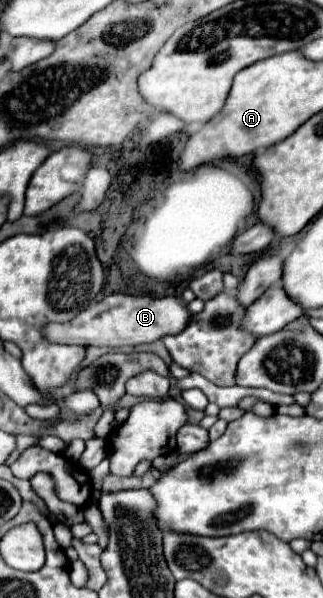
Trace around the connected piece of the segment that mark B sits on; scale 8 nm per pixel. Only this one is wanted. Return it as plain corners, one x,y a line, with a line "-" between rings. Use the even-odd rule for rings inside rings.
114,293
114,295
104,297
100,303
88,305
70,323
48,325
44,329
44,335
54,343
66,343
66,345
82,345
82,347
96,345
96,347
108,348
130,345
134,347
142,343
154,343
166,335
180,333
188,325
190,319
192,319
192,313
176,297
158,299
158,297
148,297
148,295

